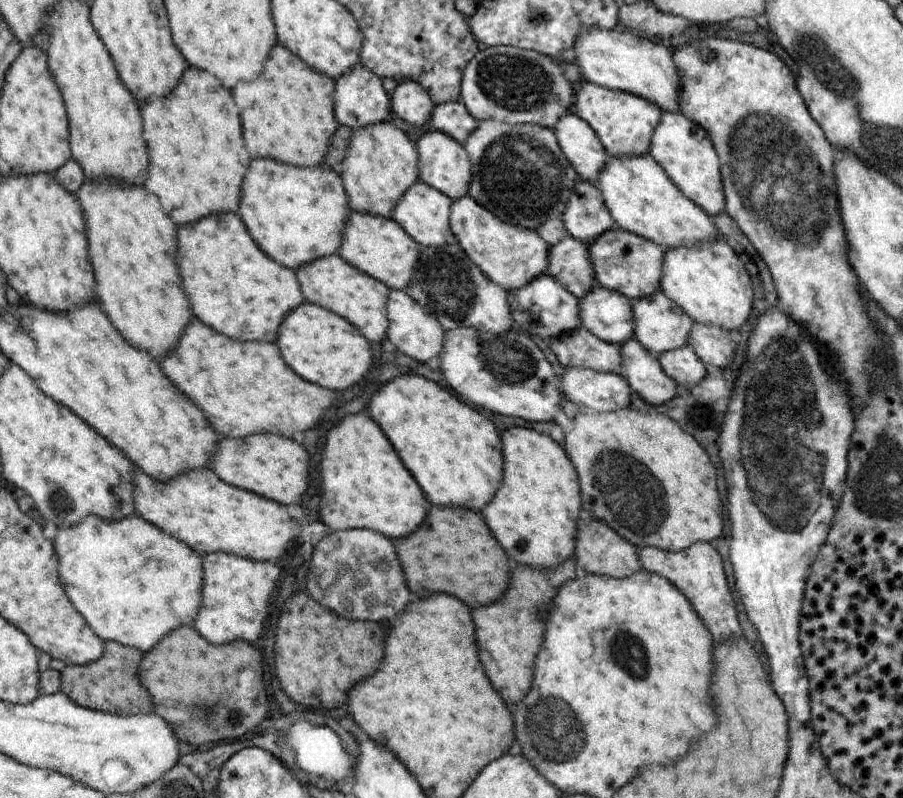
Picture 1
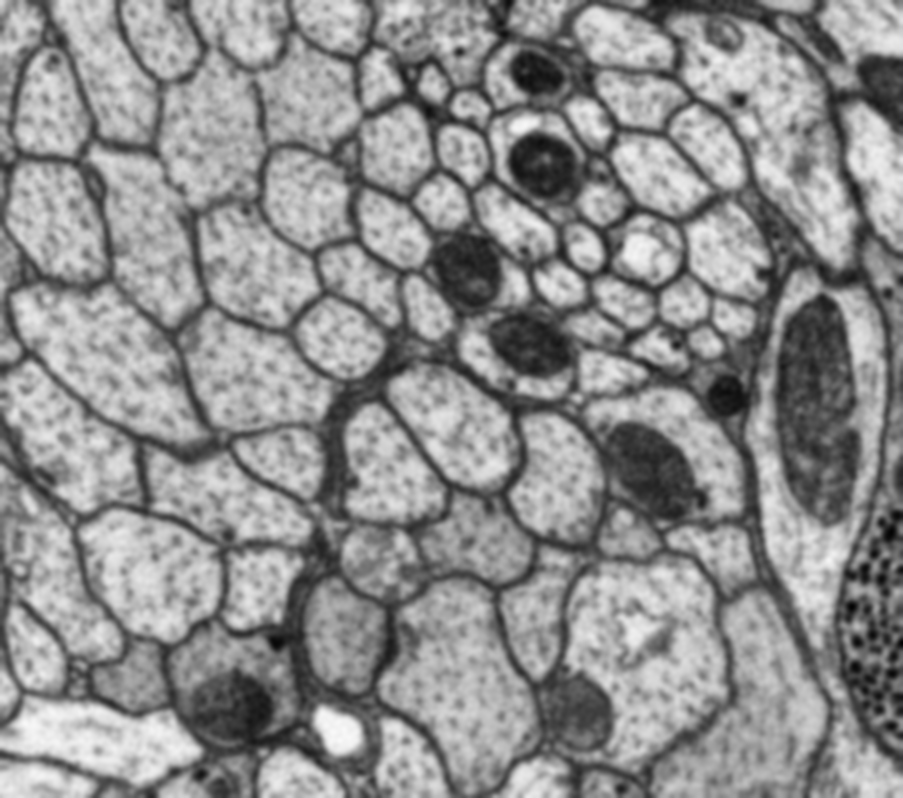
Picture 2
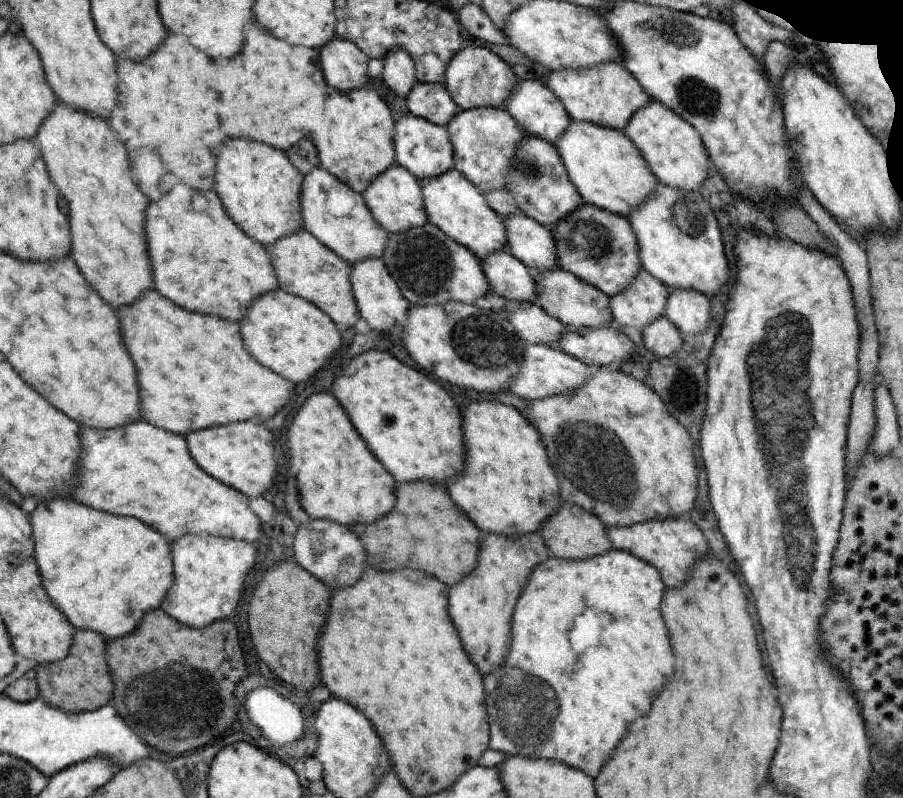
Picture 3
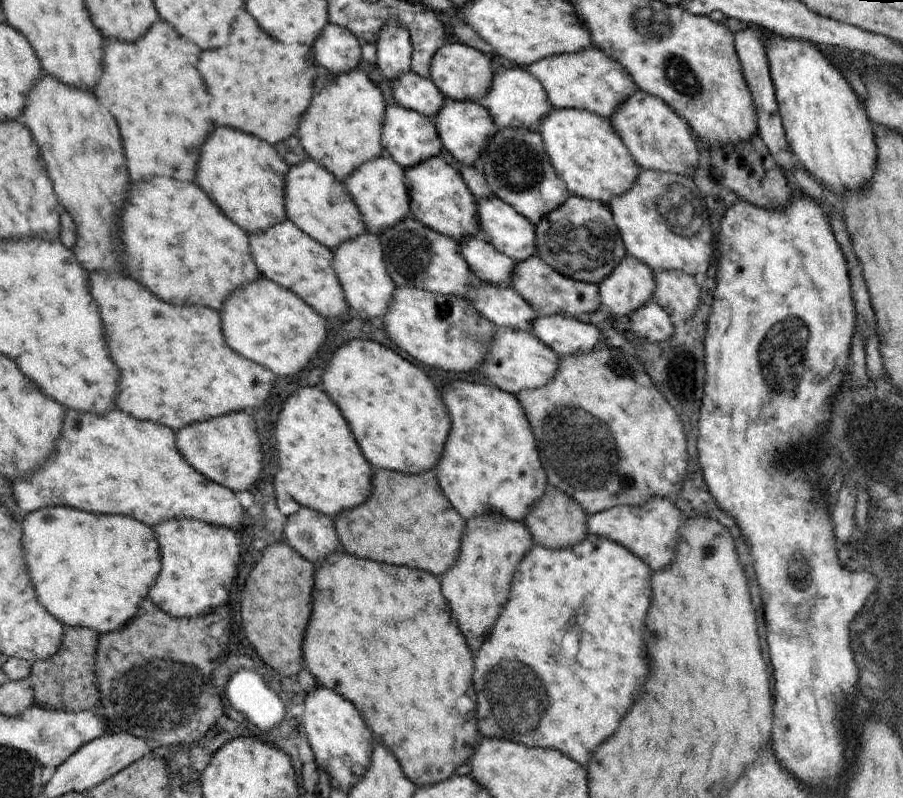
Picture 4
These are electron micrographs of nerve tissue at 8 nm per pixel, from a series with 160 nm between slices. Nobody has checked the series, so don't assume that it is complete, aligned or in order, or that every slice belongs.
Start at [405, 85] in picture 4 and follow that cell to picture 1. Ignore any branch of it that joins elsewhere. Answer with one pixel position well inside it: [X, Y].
[453, 119]

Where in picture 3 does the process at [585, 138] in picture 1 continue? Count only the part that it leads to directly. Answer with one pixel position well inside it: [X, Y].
[537, 109]

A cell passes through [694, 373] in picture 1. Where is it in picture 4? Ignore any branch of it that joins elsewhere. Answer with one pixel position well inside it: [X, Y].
[652, 321]

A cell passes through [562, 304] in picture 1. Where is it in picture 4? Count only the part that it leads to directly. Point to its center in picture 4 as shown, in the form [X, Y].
[491, 267]

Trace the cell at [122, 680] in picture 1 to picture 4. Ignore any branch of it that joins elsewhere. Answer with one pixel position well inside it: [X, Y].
[68, 682]

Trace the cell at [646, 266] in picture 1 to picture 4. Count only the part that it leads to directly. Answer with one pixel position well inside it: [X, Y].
[581, 241]

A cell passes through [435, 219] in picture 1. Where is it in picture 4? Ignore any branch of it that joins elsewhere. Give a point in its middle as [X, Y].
[380, 189]

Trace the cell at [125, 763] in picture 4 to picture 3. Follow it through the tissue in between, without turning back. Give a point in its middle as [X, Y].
[77, 784]

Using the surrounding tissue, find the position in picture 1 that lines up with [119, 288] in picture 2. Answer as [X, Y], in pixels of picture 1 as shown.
[86, 286]

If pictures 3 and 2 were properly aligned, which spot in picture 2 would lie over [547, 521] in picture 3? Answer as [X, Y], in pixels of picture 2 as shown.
[584, 514]

